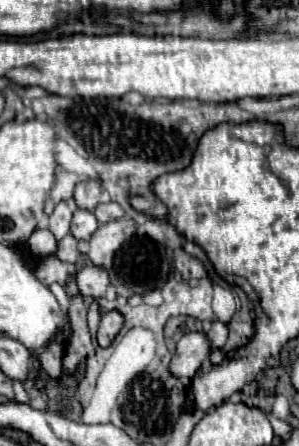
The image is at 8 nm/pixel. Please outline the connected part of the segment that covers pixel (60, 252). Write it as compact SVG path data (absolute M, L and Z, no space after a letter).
M66 234L60 242L58 242L58 250L56 250L56 256L62 260L62 262L76 262L78 260L78 256L80 256L80 252L78 252L78 248L76 248L76 238L72 236L72 234Z

